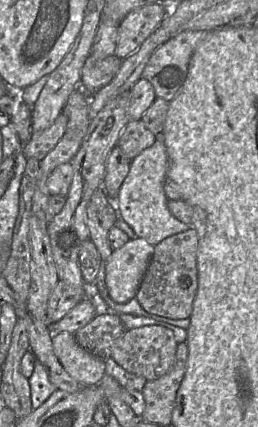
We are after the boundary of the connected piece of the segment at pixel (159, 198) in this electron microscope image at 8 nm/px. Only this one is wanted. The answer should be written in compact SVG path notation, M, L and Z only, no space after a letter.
M156 136L152 146L130 161L129 173L115 199L119 216L129 224L137 237L152 245L171 235L186 231L191 226L176 219L168 209L168 198L164 192L167 168L168 157L165 145L161 137Z

